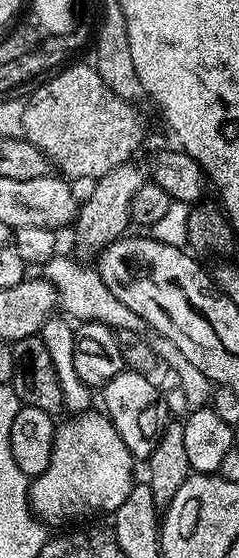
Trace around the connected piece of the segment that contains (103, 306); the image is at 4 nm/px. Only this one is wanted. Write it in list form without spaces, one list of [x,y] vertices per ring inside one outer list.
[[[63,253],[56,254],[44,264],[28,264],[25,269],[28,278],[44,278],[54,285],[59,295],[60,308],[76,322],[95,322],[105,324],[115,331],[144,334],[147,326],[143,318],[137,317],[127,305],[122,305],[99,279],[98,272],[87,271]]]

